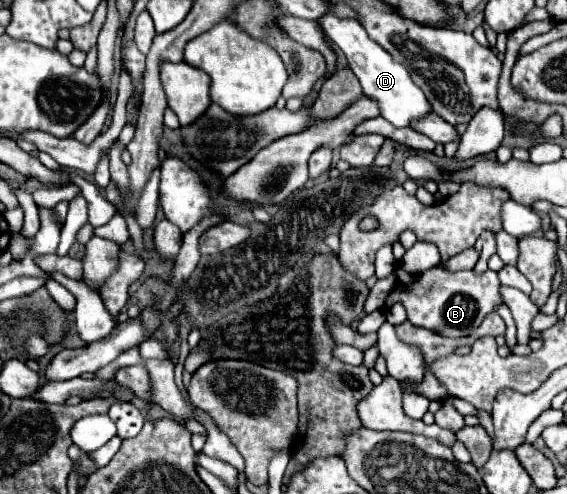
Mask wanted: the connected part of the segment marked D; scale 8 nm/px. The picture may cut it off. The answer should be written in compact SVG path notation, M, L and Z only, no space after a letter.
M322 16L320 24L328 38L346 54L348 64L356 78L360 80L362 94L374 102L378 102L380 116L386 118L396 128L412 128L416 120L422 120L432 112L430 102L424 92L412 82L408 70L396 62L380 44L376 44L364 30L364 26L356 20L340 20L336 16Z

